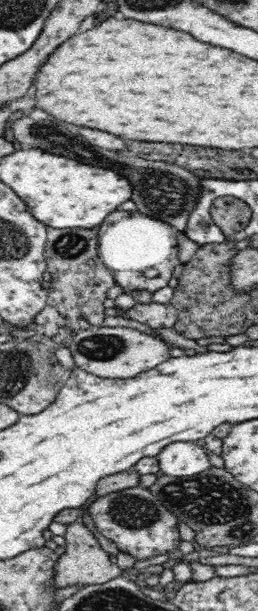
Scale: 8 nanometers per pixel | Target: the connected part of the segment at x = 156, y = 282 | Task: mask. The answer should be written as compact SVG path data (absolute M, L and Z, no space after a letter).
M113 211L101 223L98 236L98 256L115 276L115 283L131 293L134 289L145 289L151 294L165 287L171 272L179 265L179 245L176 230L165 221L129 211Z

